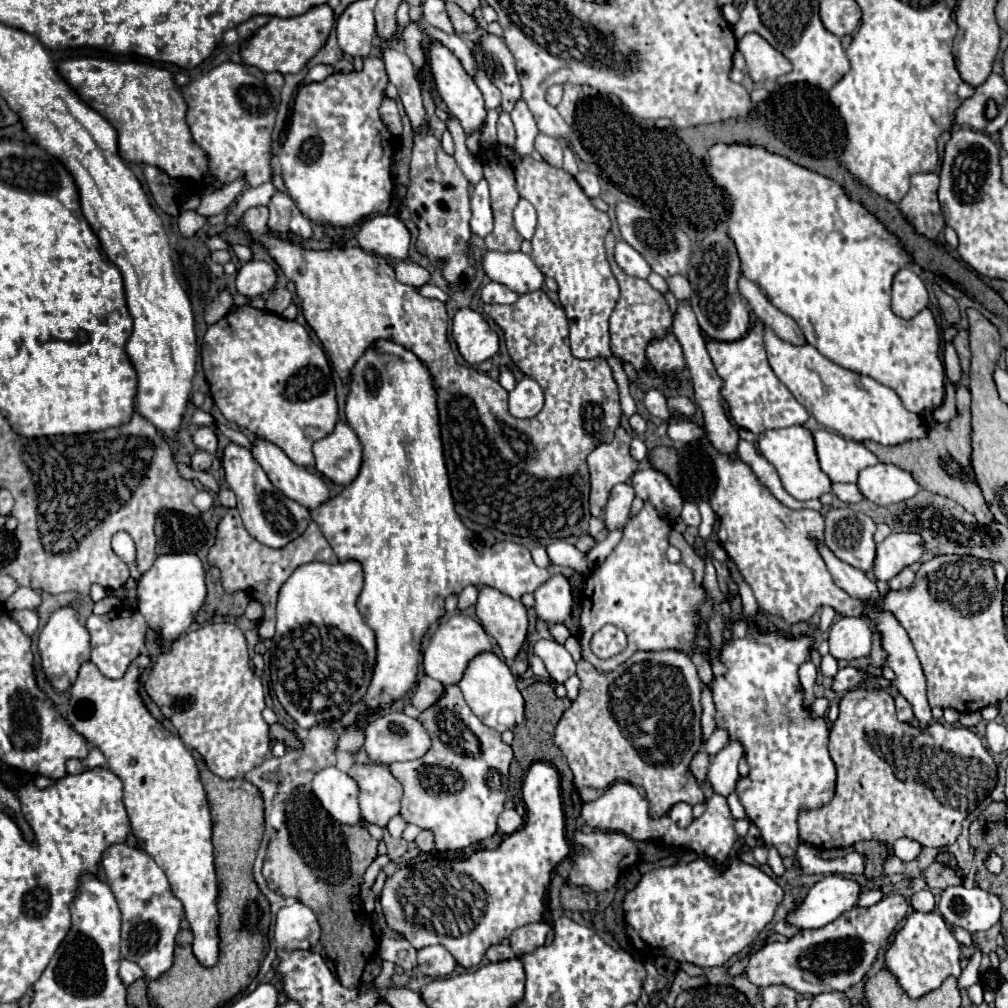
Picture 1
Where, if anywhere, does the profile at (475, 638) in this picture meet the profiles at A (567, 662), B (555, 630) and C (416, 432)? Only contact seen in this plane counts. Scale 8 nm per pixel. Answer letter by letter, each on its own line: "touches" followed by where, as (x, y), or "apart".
A: apart
B: apart
C: touches (420, 654)

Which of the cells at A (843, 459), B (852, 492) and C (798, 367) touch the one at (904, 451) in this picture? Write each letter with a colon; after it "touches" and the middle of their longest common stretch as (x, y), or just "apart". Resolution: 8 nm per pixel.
A: touches (871, 451)
B: apart
C: touches (901, 443)

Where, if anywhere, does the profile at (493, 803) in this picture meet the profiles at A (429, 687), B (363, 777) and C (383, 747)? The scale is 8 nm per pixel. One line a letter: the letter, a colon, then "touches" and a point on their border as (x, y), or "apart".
A: touches (436, 702)
B: touches (401, 786)
C: touches (421, 755)

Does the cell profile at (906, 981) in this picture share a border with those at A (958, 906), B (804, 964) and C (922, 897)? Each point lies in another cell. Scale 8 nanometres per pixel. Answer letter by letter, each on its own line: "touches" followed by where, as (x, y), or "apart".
A: touches (942, 917)
B: touches (903, 919)
C: touches (922, 911)

